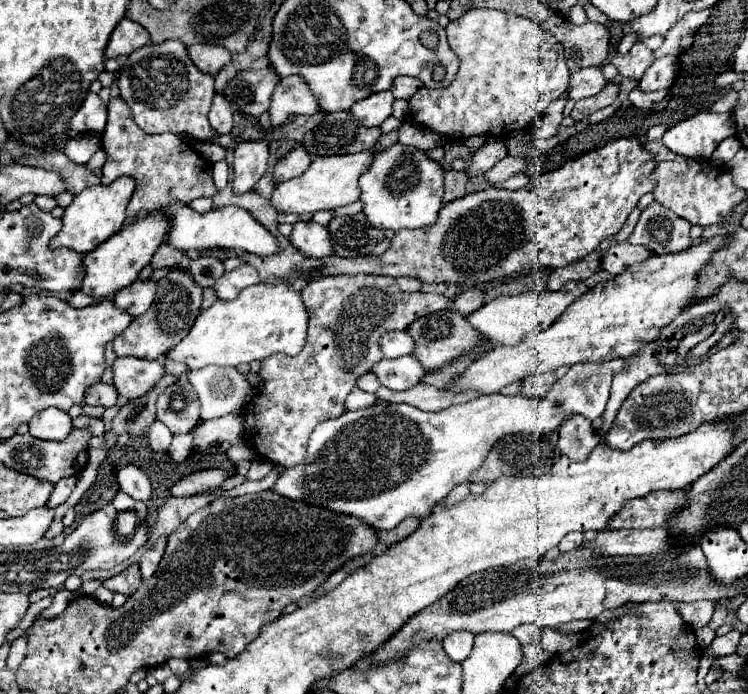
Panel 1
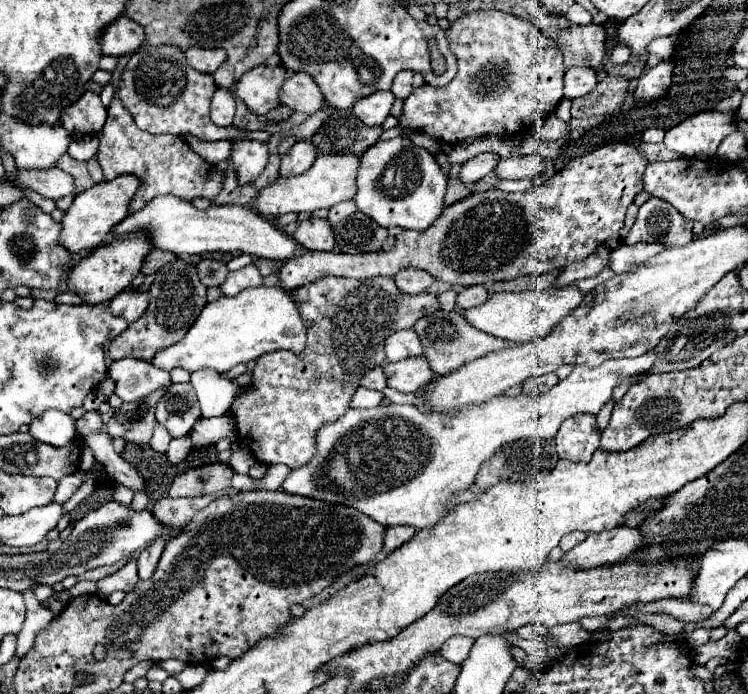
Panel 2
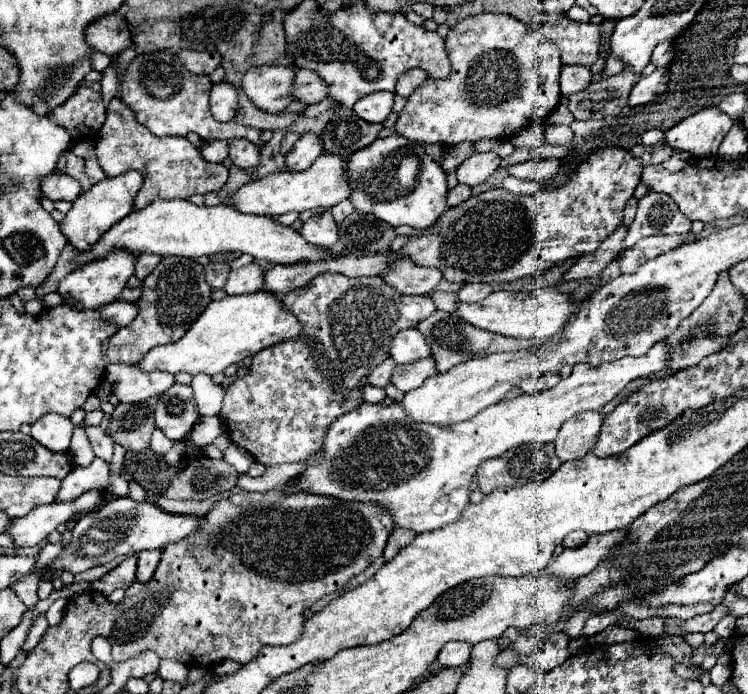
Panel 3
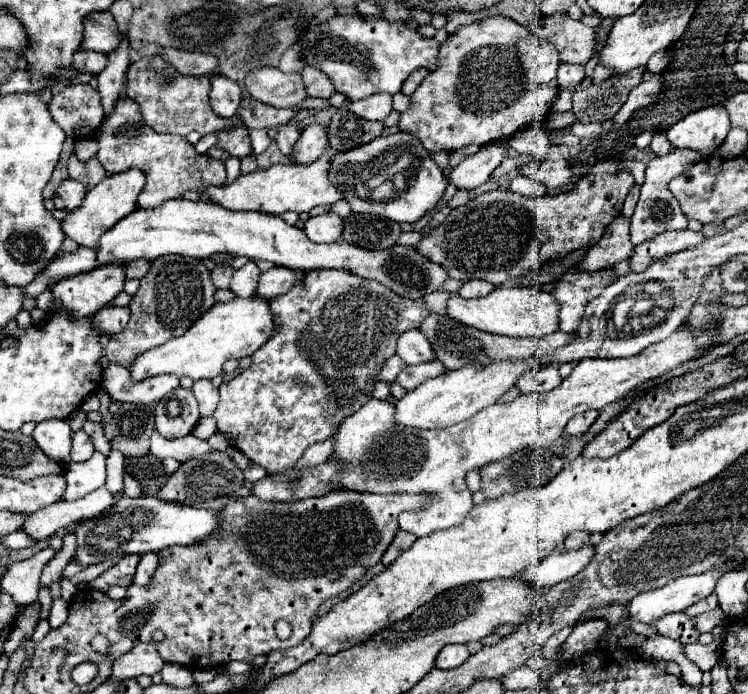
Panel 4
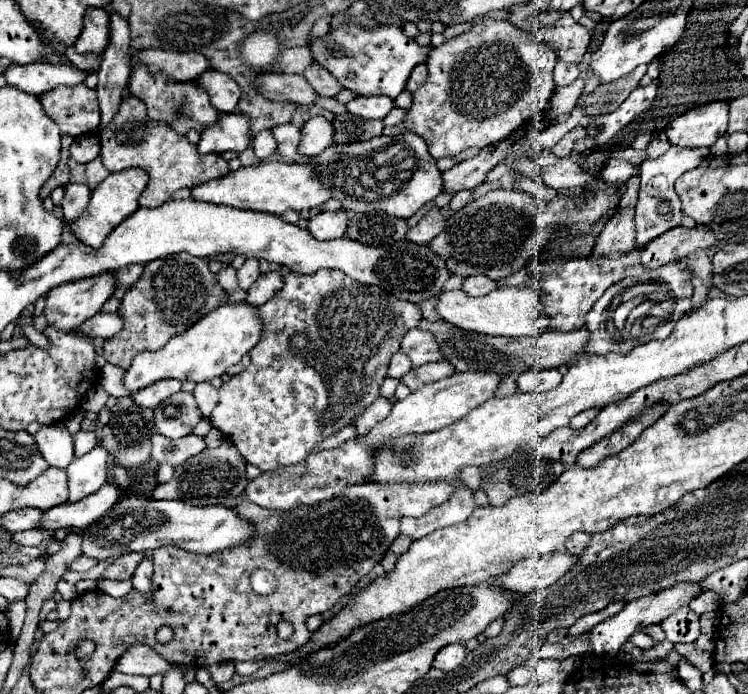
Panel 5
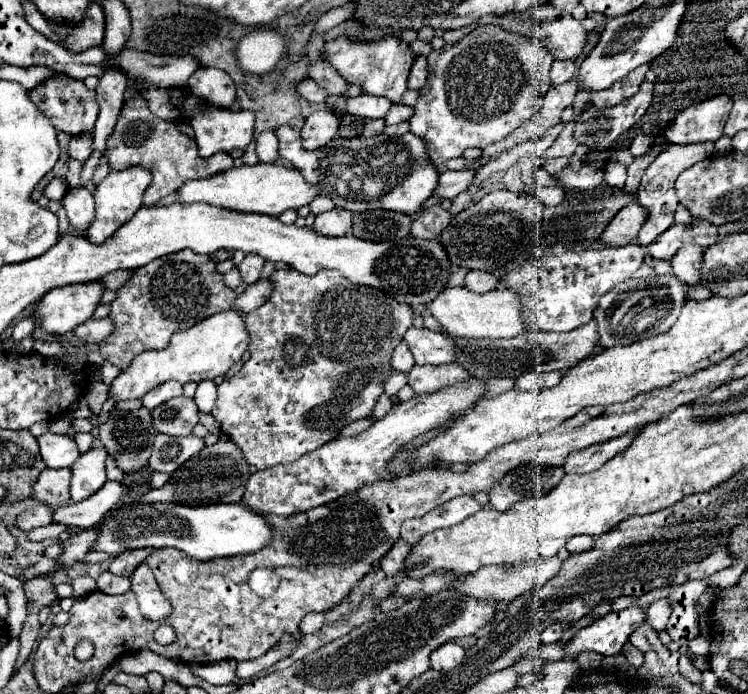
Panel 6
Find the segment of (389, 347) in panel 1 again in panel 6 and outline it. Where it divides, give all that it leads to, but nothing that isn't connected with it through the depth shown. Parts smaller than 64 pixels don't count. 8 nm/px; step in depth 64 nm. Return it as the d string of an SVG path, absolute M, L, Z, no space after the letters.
M410 328L404 334L404 342L408 344L416 364L452 364L456 346L442 332L432 332L426 328Z

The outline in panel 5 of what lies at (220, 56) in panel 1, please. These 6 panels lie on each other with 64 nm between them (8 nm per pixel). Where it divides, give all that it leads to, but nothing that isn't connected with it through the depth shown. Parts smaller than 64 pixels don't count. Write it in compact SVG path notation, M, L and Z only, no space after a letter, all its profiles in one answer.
M160 48L142 50L138 54L138 58L132 60L132 64L136 64L136 62L144 62L152 72L162 70L178 82L196 80L196 76L200 76L200 72L206 72L210 68L210 60L206 60L204 54L168 52L168 50L160 50Z

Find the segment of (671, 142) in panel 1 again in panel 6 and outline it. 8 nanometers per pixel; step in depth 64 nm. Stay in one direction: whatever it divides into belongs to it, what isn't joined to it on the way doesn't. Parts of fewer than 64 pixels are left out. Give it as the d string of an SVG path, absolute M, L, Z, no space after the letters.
M716 96L682 110L672 126L664 132L670 144L716 142L732 108L730 96Z

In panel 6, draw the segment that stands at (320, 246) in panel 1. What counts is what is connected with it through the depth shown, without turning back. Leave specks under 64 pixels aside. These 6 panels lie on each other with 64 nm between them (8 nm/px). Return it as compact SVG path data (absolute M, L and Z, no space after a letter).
M334 208L330 212L318 214L314 220L312 230L320 236L348 236L352 230L352 212L342 210L342 208Z

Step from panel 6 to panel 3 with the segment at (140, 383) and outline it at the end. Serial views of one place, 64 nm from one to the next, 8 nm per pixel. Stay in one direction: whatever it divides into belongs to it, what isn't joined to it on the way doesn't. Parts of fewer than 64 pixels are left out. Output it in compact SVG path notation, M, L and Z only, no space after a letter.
M258 290L252 294L226 296L222 300L212 300L178 342L152 348L152 352L148 352L148 356L140 362L140 368L146 372L158 368L170 374L188 372L194 376L206 372L214 376L224 372L228 366L242 362L244 358L252 358L254 354L270 348L272 344L298 338L300 334L302 326L298 318L284 306L284 302L276 294Z

